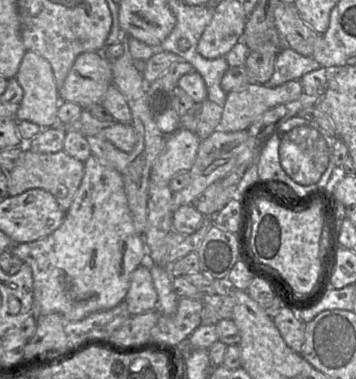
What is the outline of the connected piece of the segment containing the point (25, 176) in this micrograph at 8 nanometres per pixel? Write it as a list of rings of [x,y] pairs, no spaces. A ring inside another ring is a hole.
[[[25,149],[15,168],[9,173],[8,192],[17,196],[27,190],[39,188],[51,193],[66,213],[79,189],[84,176],[84,162],[73,158],[63,150],[52,153],[36,153]]]

